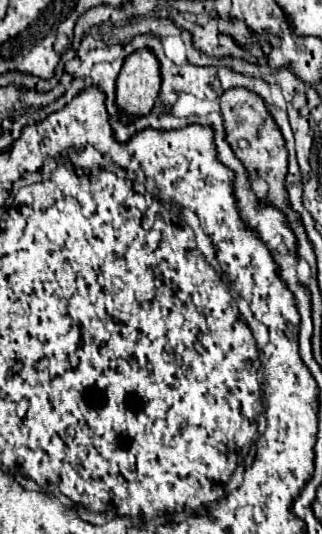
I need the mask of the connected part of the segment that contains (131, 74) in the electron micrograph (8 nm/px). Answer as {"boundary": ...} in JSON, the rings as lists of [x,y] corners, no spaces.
{"boundary":[[[147,49],[125,59],[115,83],[115,103],[123,117],[145,117],[155,107],[159,95],[159,63]]]}

